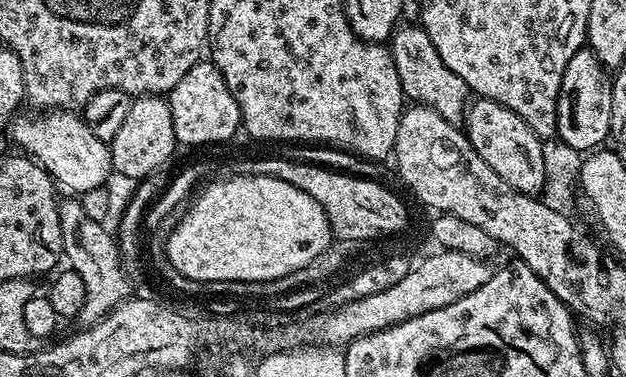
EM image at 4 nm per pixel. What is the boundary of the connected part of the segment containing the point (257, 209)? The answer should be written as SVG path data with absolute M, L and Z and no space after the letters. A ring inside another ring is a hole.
M227 176L225 178L215 179L215 184L210 184L198 197L194 200L194 205L186 212L186 217L179 222L172 231L165 237L164 255L180 275L185 279L199 280L203 284L226 282L233 280L245 282L275 282L285 276L292 275L294 271L300 270L302 267L308 266L314 258L326 252L332 241L332 233L330 231L329 215L322 209L320 202L316 202L316 198L312 198L312 194L304 194L304 190L300 190L296 186L292 186L288 182L284 182L275 176Z

